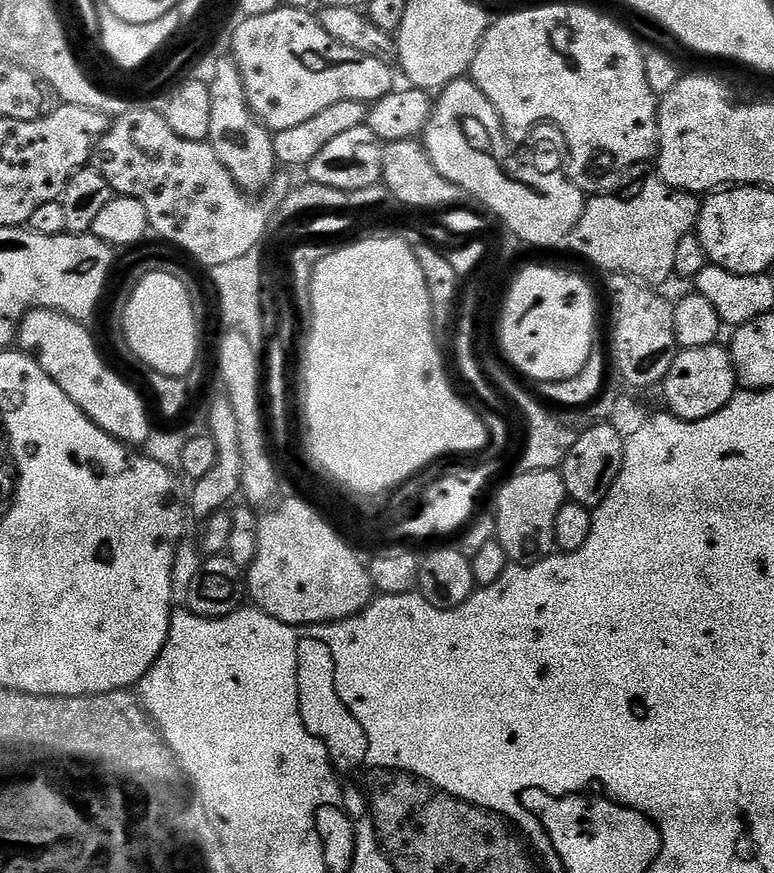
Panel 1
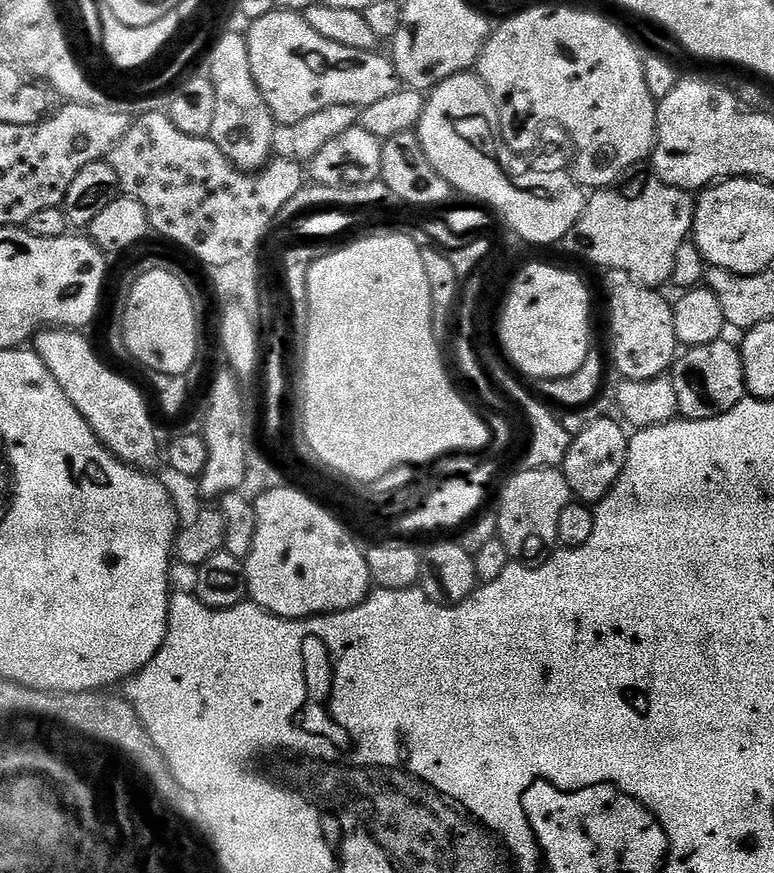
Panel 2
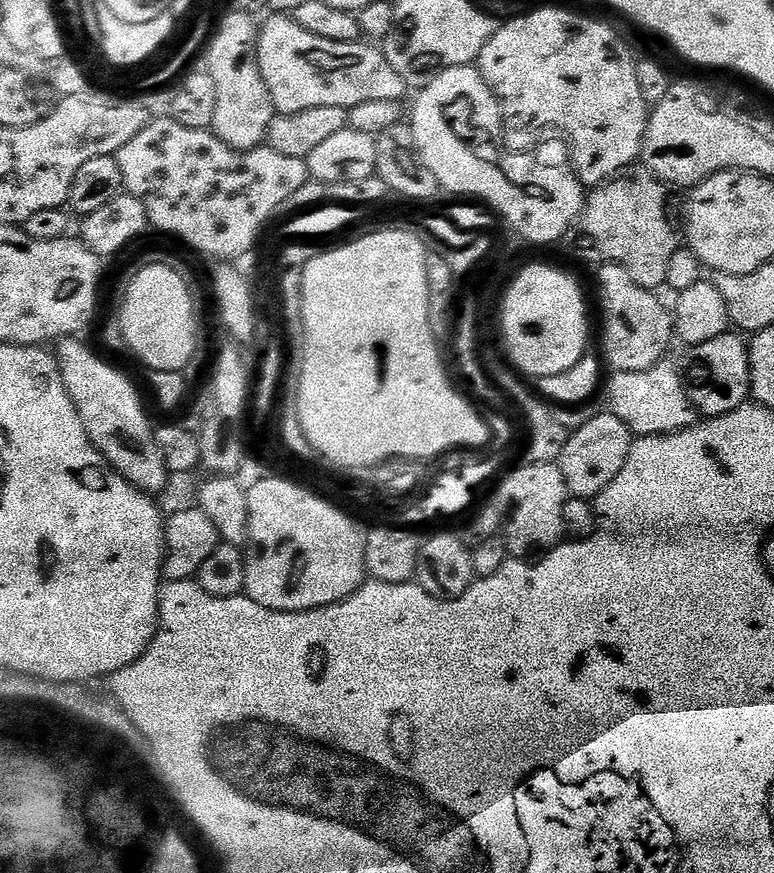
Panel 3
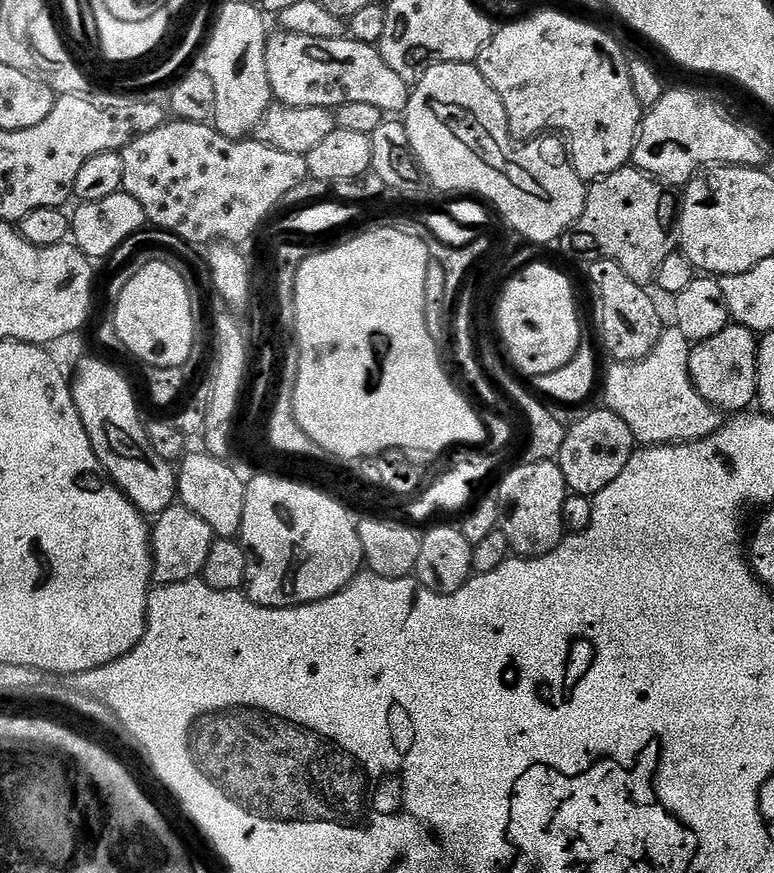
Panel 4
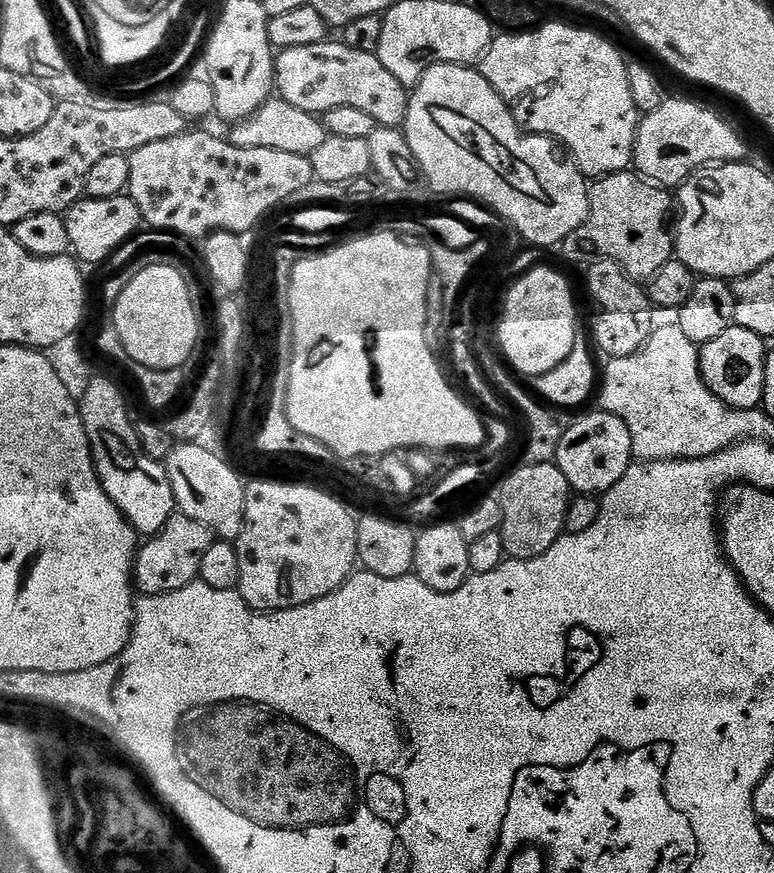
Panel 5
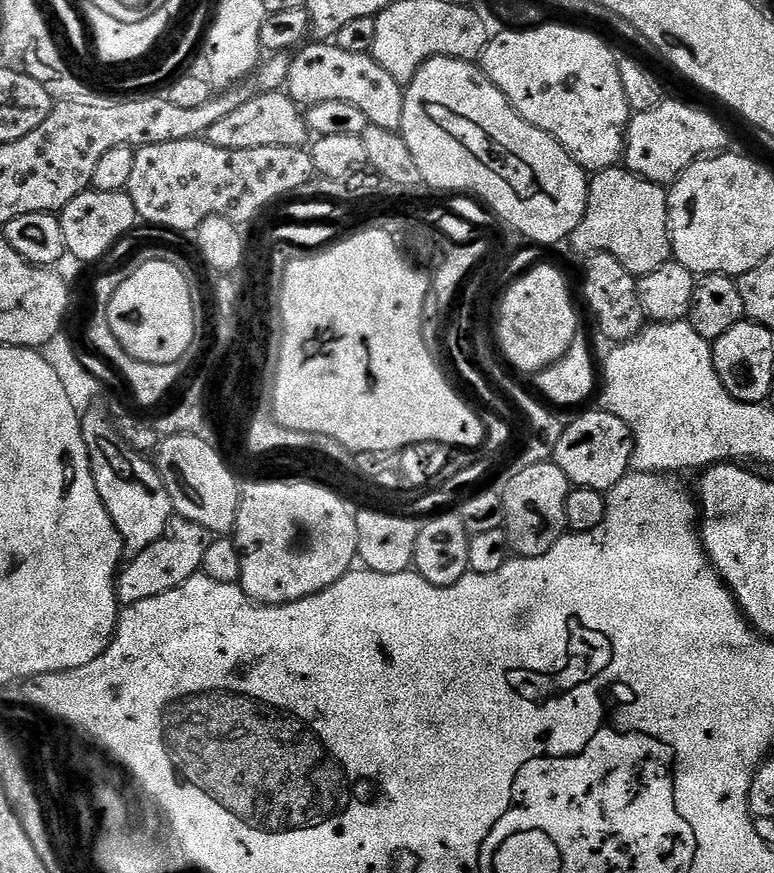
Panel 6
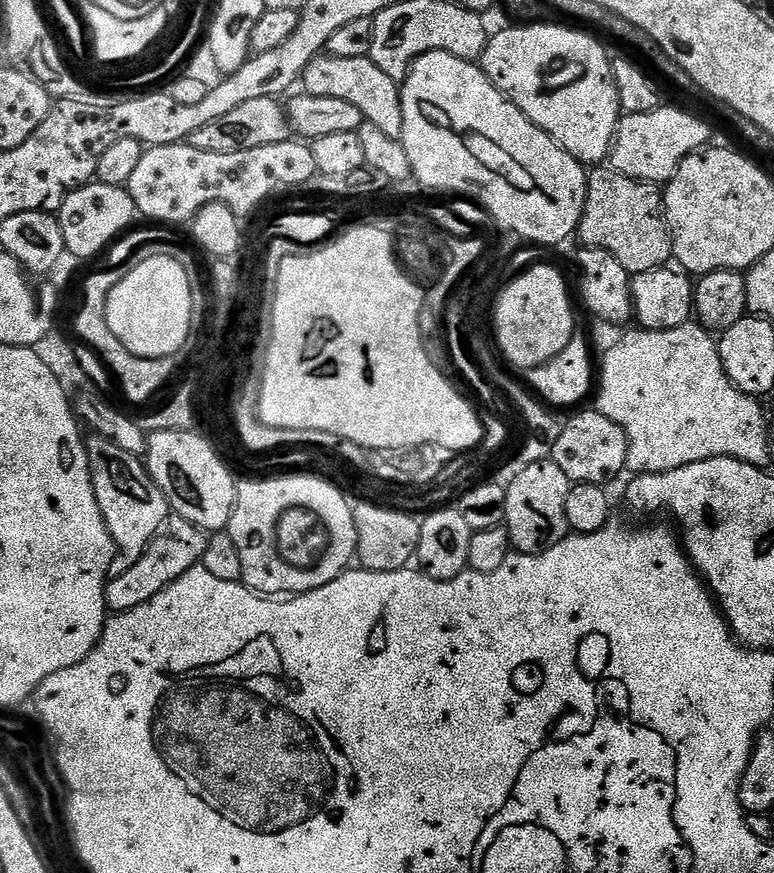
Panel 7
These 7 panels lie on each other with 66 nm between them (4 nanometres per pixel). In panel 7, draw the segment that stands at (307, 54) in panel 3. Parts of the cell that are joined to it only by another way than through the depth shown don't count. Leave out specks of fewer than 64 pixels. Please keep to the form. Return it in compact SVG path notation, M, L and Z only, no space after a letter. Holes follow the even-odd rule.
M321 54L306 66L302 88L309 96L318 98L343 98L344 101L358 106L362 110L365 121L378 130L383 130L389 138L400 140L402 130L402 98L401 85L390 74L378 70L378 66L370 58L334 58Z

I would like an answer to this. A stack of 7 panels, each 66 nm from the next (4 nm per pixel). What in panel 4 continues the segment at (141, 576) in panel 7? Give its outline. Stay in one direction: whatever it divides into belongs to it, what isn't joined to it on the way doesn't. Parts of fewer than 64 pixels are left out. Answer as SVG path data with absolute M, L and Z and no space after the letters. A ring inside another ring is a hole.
M174 502L165 512L155 517L150 528L152 534L152 579L157 585L173 584L195 580L206 566L206 558L210 558L210 550L218 539L216 532L210 530L194 510L186 505Z

